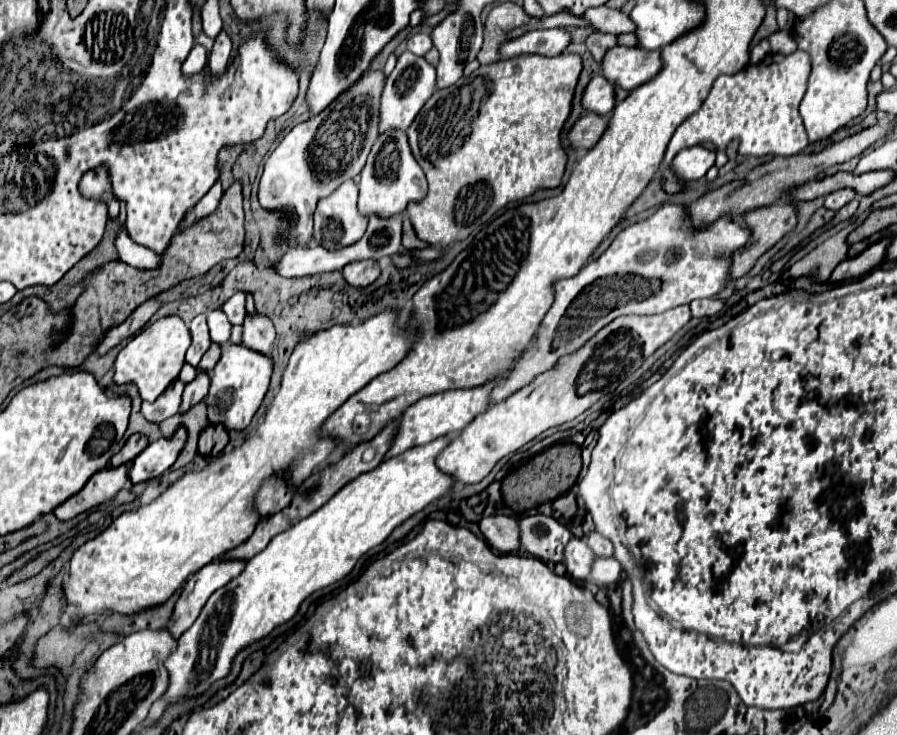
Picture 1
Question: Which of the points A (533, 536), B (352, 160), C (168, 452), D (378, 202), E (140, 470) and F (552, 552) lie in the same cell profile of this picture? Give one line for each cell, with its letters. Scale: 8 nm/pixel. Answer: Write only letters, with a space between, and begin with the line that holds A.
A F
B
C E
D

